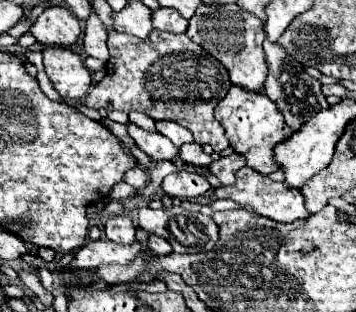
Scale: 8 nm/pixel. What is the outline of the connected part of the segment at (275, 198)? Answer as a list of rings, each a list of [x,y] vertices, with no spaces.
[[[241,167],[237,171],[237,181],[229,187],[217,187],[213,193],[215,197],[219,199],[233,199],[241,205],[249,205],[253,207],[257,213],[261,213],[263,217],[267,219],[273,219],[277,223],[293,223],[293,221],[301,221],[301,219],[307,219],[311,213],[305,209],[305,197],[299,189],[293,189],[289,187],[289,183],[279,183],[279,181],[271,181],[269,177],[249,169],[249,167]]]

